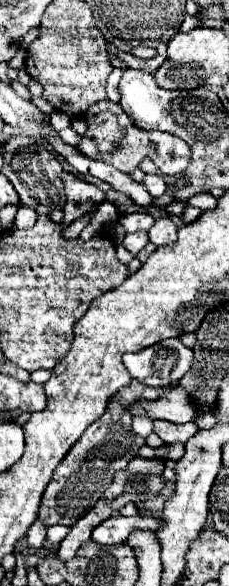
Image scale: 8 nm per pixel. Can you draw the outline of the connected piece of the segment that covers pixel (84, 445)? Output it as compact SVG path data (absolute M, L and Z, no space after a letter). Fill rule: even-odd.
M132 380L130 386L126 386L126 390L128 394L116 394L110 398L104 416L98 418L82 434L82 438L68 450L60 466L54 470L54 476L42 494L38 510L38 520L42 520L46 528L52 524L74 526L74 522L78 522L78 518L82 518L102 498L104 490L112 484L114 472L124 470L128 462L134 456L138 456L138 450L144 446L144 438L132 432L132 416L128 416L128 412L122 408L122 402L132 404L138 398L156 398L158 390L152 390L138 380Z

